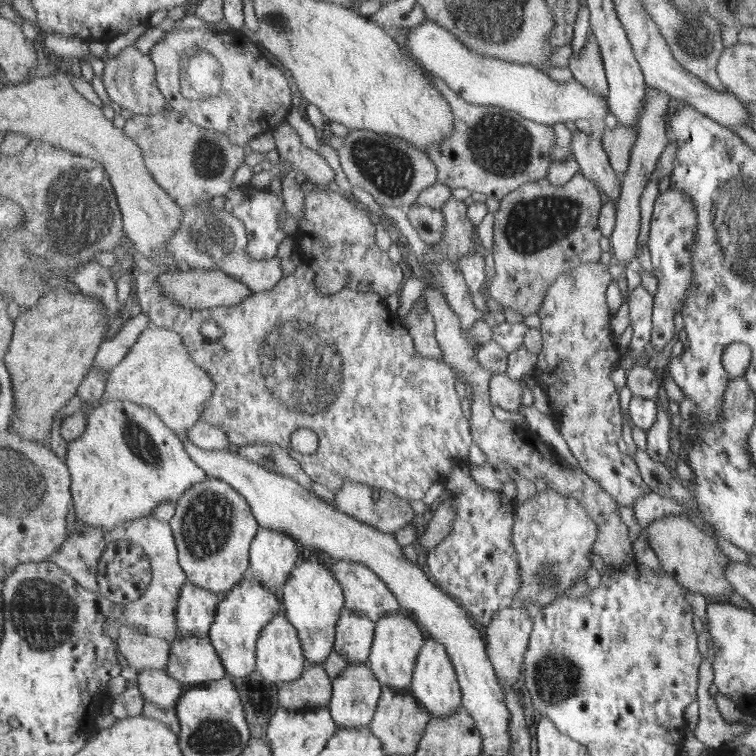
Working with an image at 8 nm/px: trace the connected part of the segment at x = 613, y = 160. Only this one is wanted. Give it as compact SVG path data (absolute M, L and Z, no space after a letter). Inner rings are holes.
M617 123L613 129L607 128L602 132L601 144L603 144L603 148L609 156L609 164L615 170L619 180L623 180L628 169L631 148L638 136L637 129L636 124L626 127Z

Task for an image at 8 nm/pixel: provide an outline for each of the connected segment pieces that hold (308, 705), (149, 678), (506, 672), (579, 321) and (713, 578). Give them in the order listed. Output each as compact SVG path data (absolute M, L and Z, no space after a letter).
M323 664L309 665L301 678L277 681L279 707L291 711L315 710L327 706L332 700L333 679Z
M142 669L137 679L144 698L162 708L175 709L185 691L184 684L169 675L167 670Z
M507 608L493 615L491 624L484 627L486 636L486 645L488 646L488 655L495 666L497 678L501 686L514 685L519 676L523 674L525 664L525 653L531 642L531 633L533 632L533 615L523 608Z
M583 262L573 269L558 274L555 283L547 289L545 301L541 303L540 317L544 346L538 354L538 364L534 371L535 379L549 397L552 414L560 421L560 433L572 453L578 458L580 468L593 477L605 490L609 491L621 505L635 510L637 498L652 489L645 482L635 460L628 453L623 454L617 446L617 438L623 436L623 410L620 404L620 391L615 388L611 374L621 354L613 340L611 330L611 307L607 302L607 290L613 282L610 266L601 262Z
M681 515L653 520L653 524L649 524L643 532L647 534L649 544L655 549L665 572L677 577L685 588L705 596L726 598L733 594L733 587L729 585L725 573L727 572L725 568L729 566L727 554L723 554L719 542L701 530L691 518Z

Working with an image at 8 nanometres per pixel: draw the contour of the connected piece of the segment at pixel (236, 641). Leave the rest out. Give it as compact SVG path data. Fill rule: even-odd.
M250 575L225 594L225 598L218 607L215 622L210 630L210 637L229 674L233 674L237 678L243 678L249 674L257 677L256 660L259 637L269 621L282 612L281 598L271 589L267 589L261 579L252 578Z

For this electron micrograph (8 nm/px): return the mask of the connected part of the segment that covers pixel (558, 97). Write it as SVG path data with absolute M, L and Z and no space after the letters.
M425 19L423 25L411 27L407 38L409 50L424 69L445 80L467 102L513 110L533 122L551 127L567 120L603 120L609 114L610 102L603 93L597 93L577 80L564 83L551 80L533 64L517 64L481 54L435 21Z

